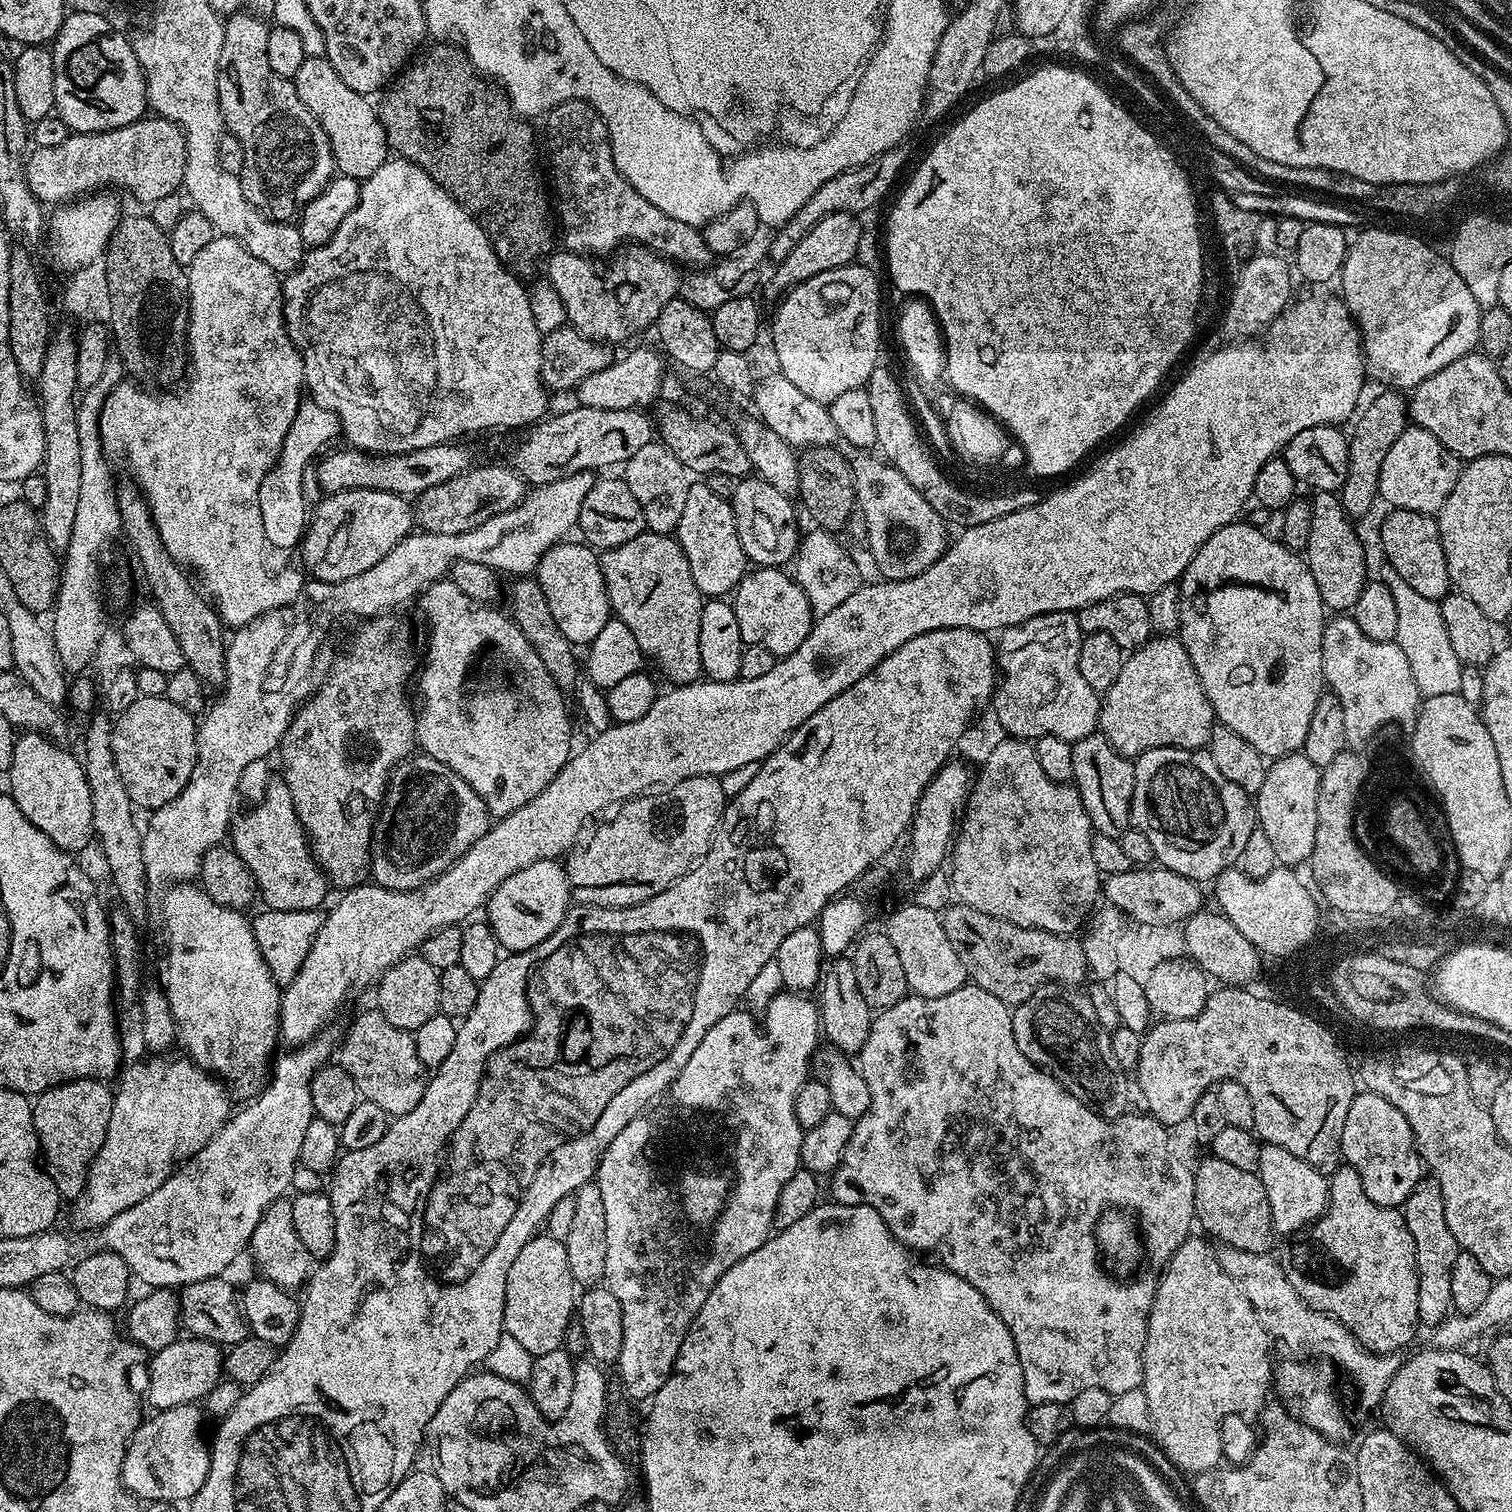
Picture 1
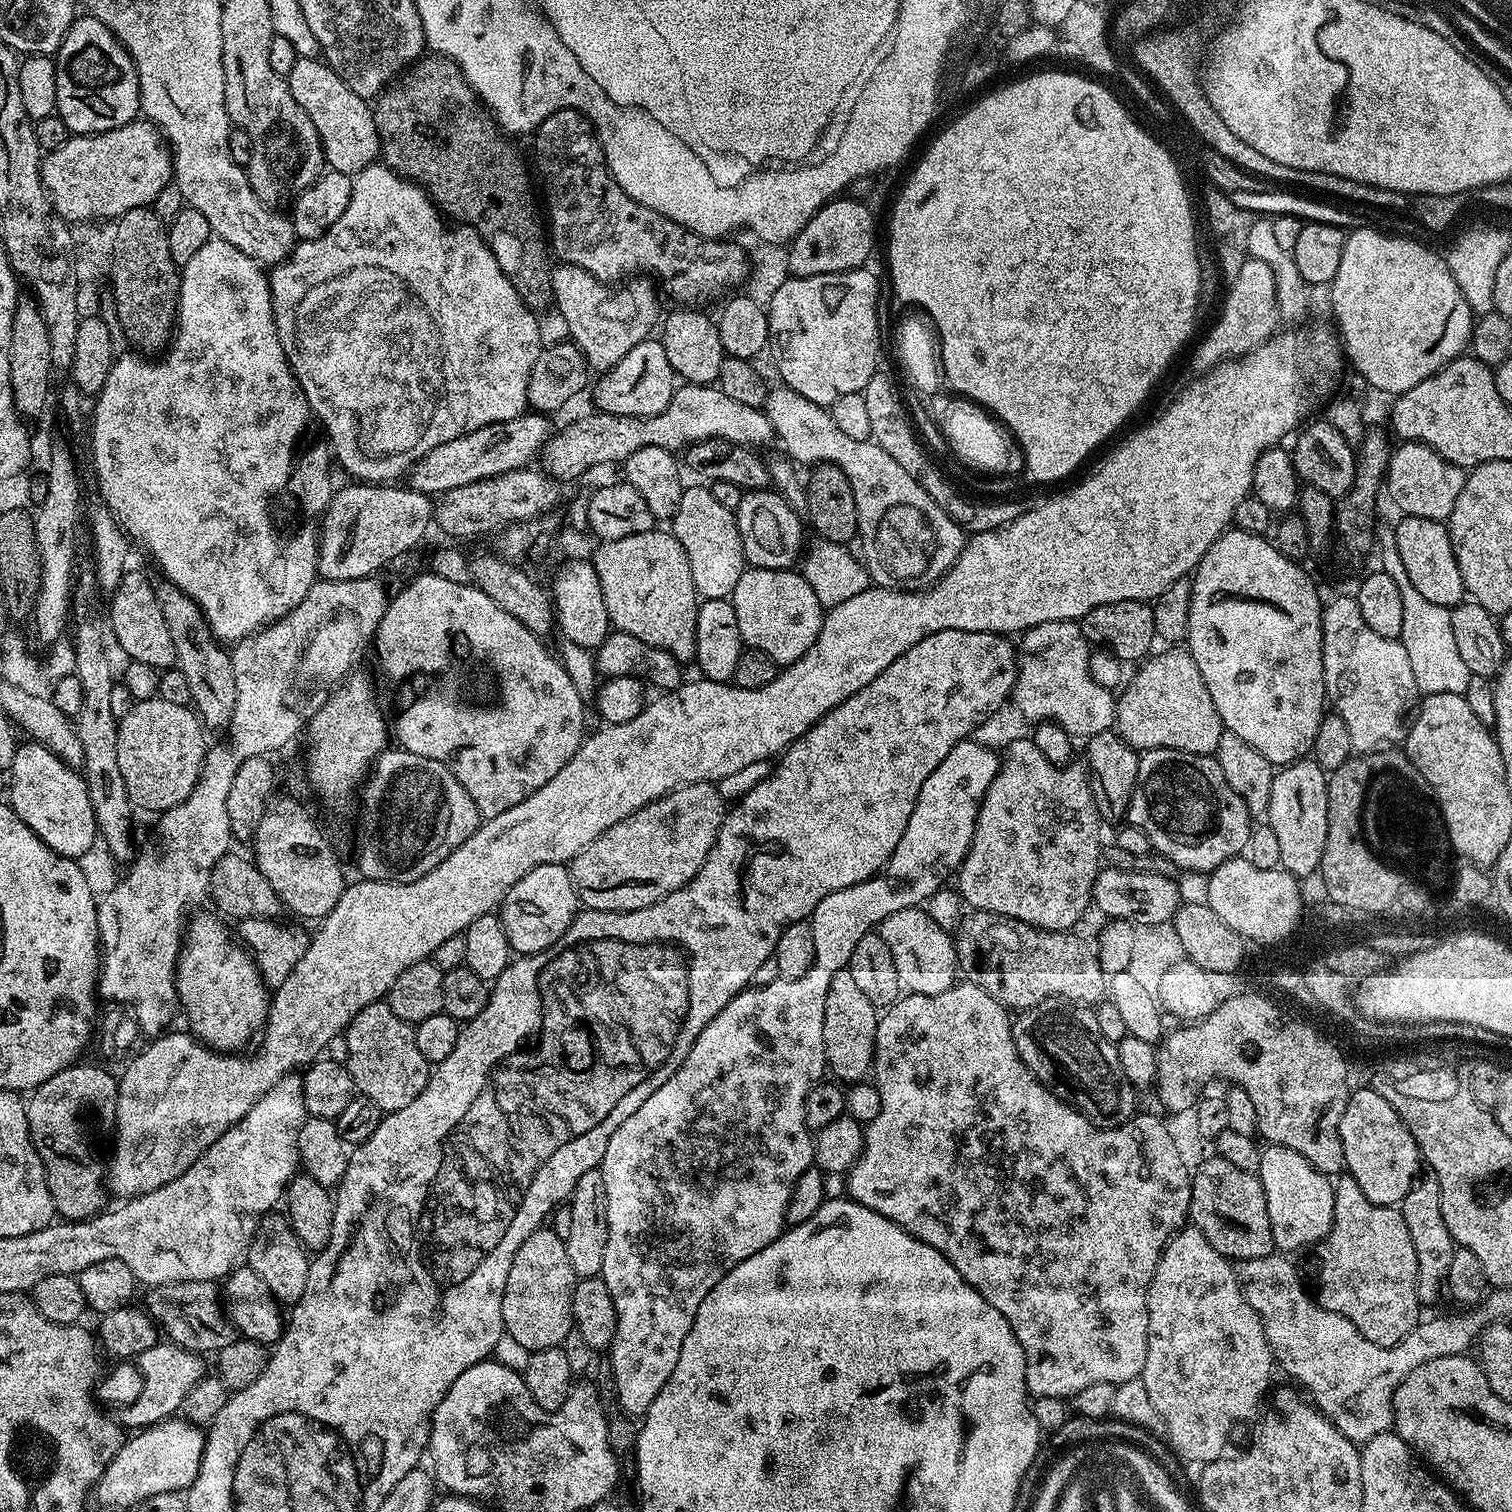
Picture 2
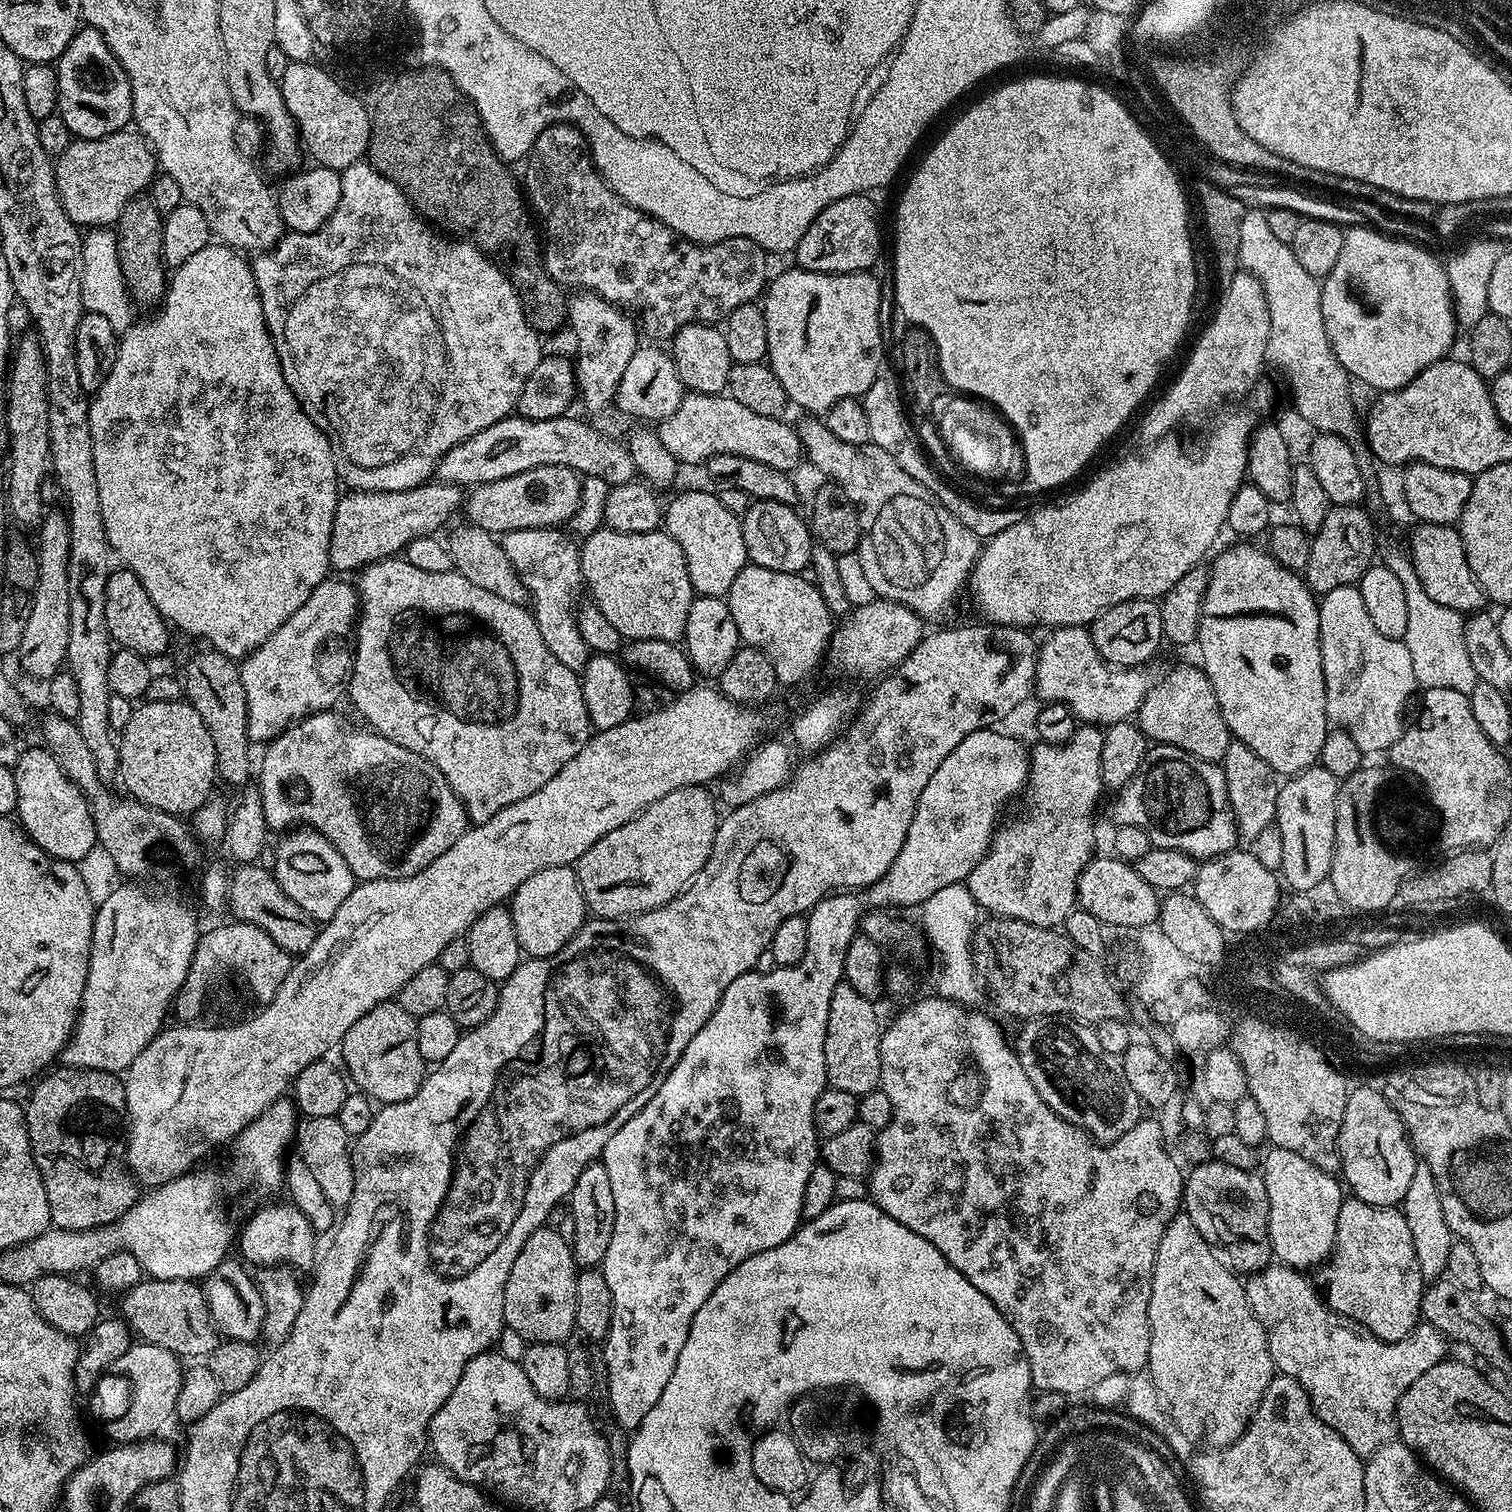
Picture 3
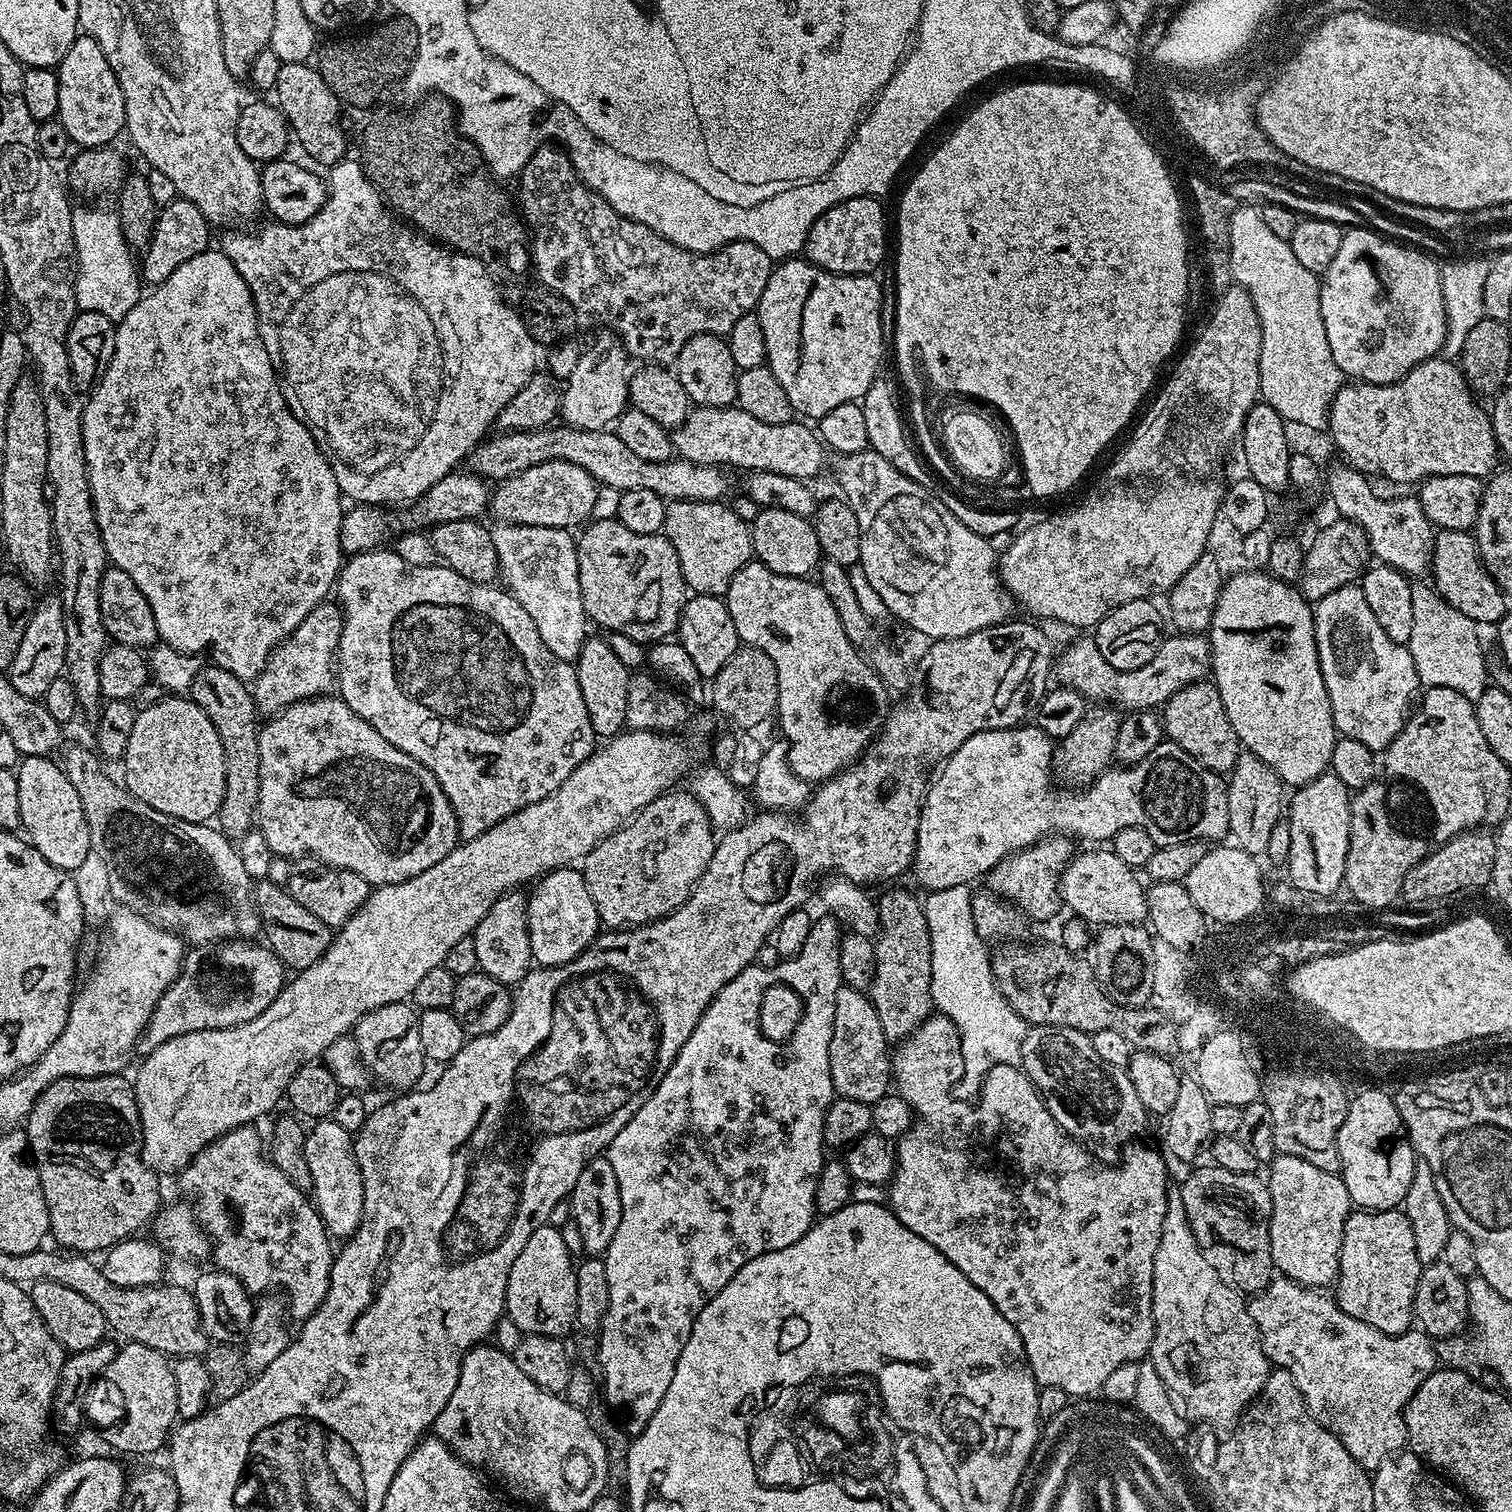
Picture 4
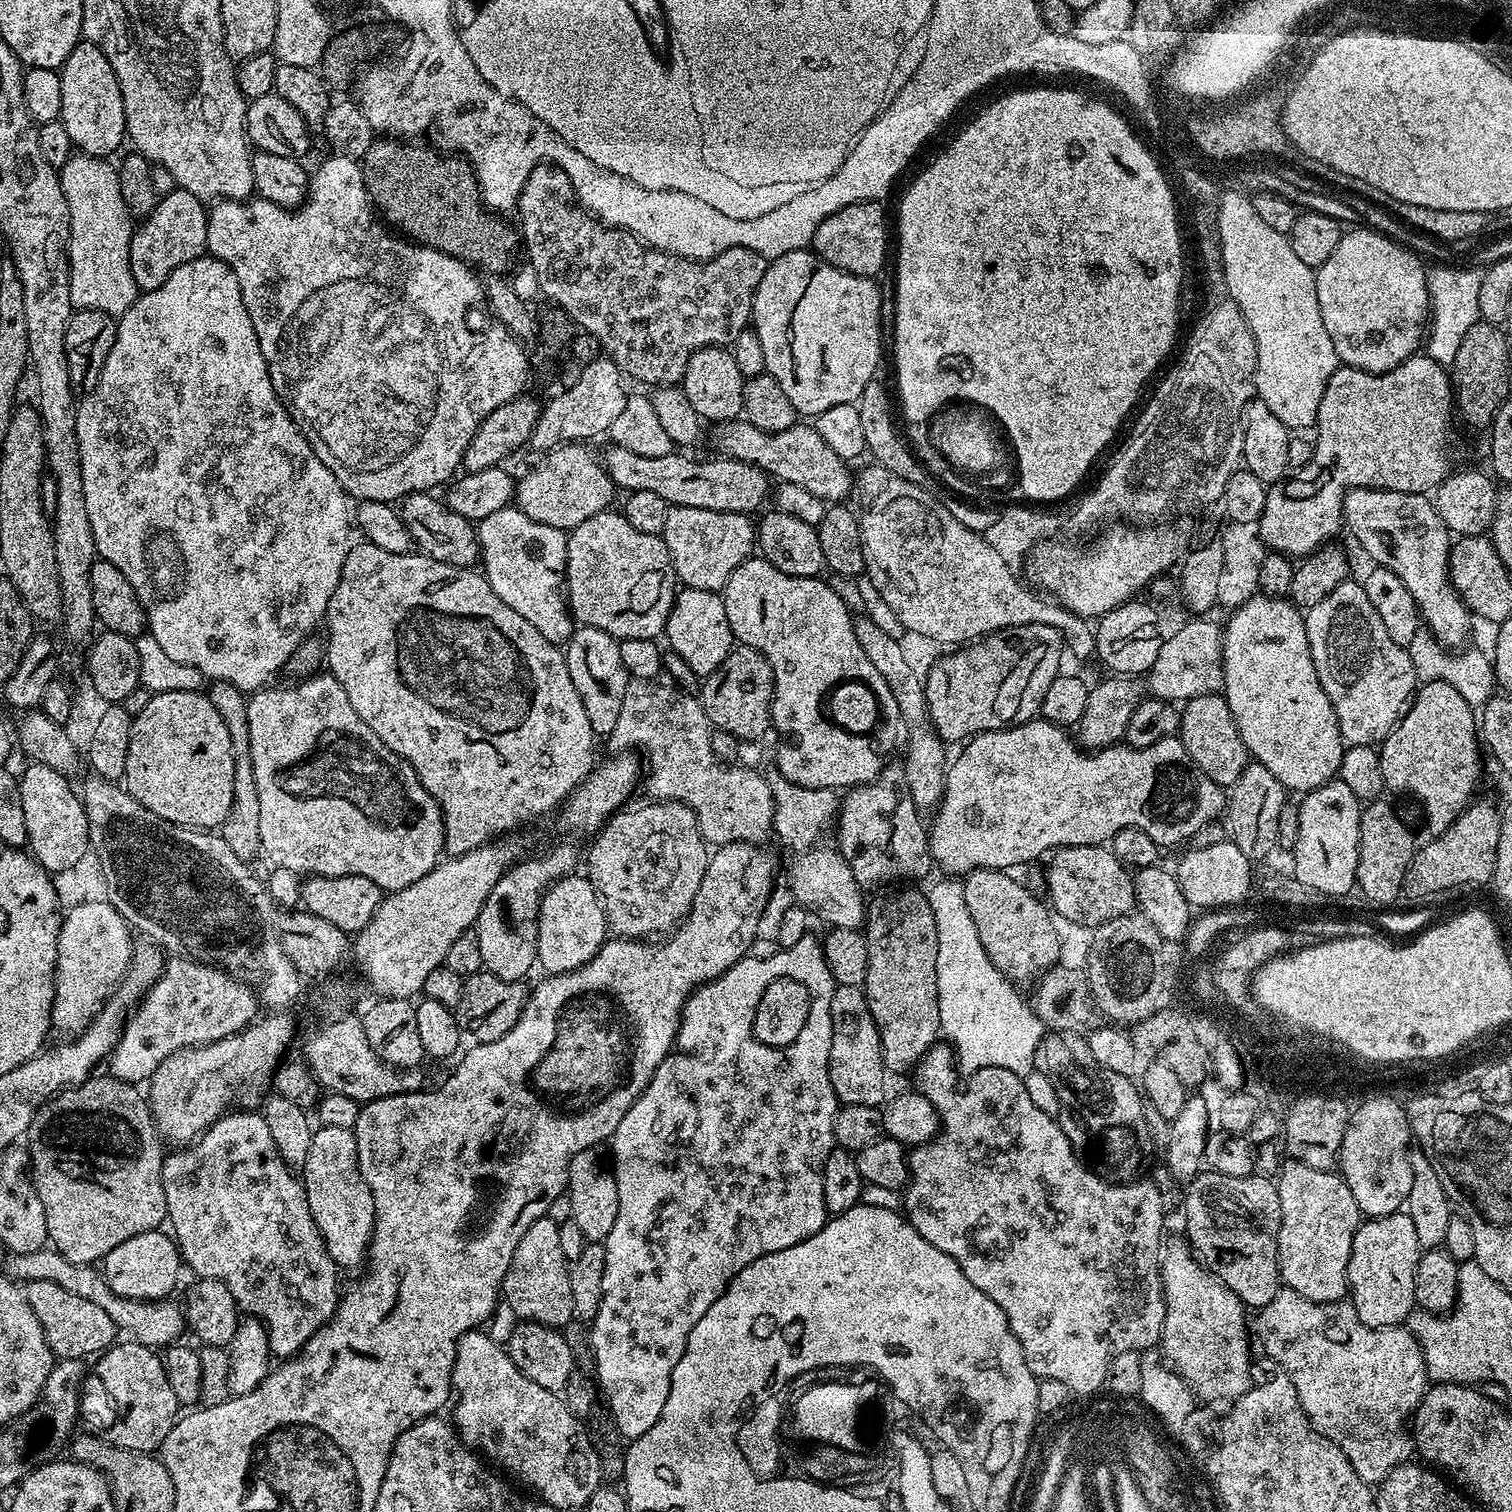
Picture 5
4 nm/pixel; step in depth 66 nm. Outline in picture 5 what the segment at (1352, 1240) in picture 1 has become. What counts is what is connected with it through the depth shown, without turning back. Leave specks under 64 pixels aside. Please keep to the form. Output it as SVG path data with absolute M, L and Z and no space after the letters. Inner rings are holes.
M1407 1211L1365 1219L1354 1234L1348 1263L1348 1290L1356 1317L1371 1328L1403 1325L1416 1308L1414 1278L1422 1249Z

